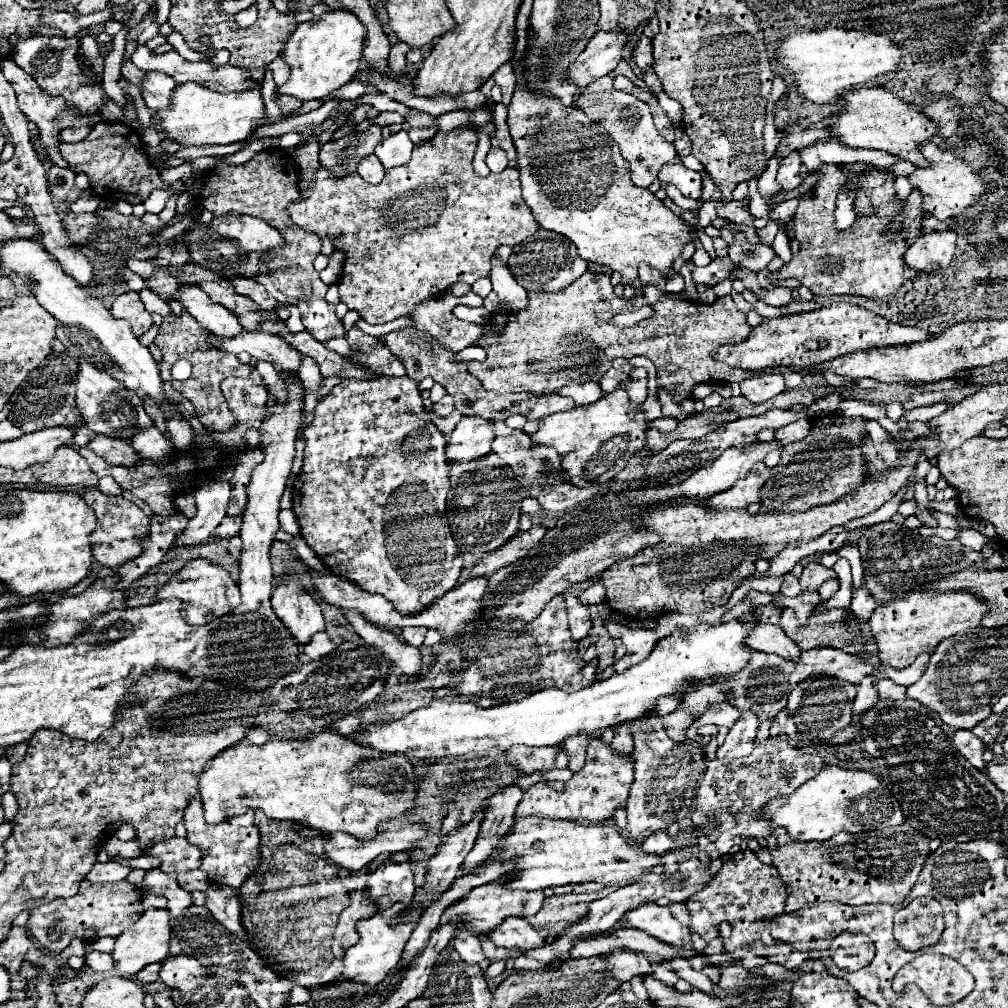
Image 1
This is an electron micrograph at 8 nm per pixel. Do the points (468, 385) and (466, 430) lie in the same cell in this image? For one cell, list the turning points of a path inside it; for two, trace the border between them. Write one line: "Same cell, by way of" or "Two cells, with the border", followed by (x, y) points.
Two cells, with the border (464, 415), (481, 416), (485, 419), (495, 420), (497, 423)

